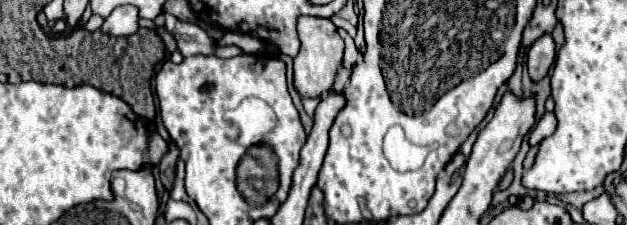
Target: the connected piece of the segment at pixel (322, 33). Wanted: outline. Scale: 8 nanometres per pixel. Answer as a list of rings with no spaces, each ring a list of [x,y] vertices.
[[[311,16],[297,18],[297,34],[301,40],[301,50],[299,50],[297,58],[293,60],[295,90],[305,98],[315,98],[333,88],[335,74],[337,74],[337,68],[341,66],[341,58],[343,58],[343,40],[337,34],[337,28],[331,20],[311,18]]]

